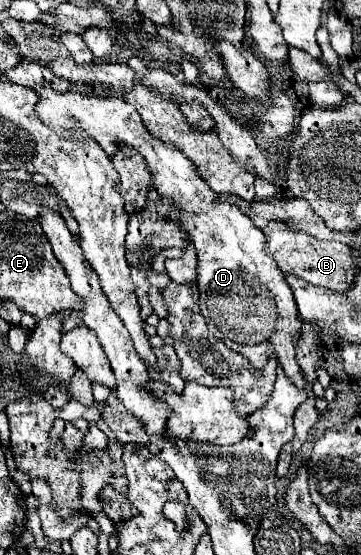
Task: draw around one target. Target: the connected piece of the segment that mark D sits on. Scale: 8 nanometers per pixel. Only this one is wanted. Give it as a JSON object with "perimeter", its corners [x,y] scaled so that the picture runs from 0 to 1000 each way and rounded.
{"perimeter":[[[139,155],[102,157],[97,164],[111,177],[100,187],[100,209],[161,245],[194,249],[205,245],[205,234],[222,231],[244,249],[266,252],[299,281],[327,270],[327,256],[360,259],[399,281],[427,339],[493,375],[499,407],[524,422],[543,447],[554,559],[587,595],[604,587],[609,595],[615,587],[632,587],[637,595],[643,587],[643,605],[632,598],[620,609],[626,623],[676,638],[709,663],[731,659],[742,641],[759,634],[798,681],[848,703],[853,692],[837,685],[831,659],[820,659],[814,645],[820,602],[837,580],[825,577],[825,555],[787,490],[731,454],[731,418],[709,411],[681,386],[654,378],[654,371],[598,364],[598,350],[543,314],[532,292],[465,256],[427,249],[388,220],[377,195],[343,184],[343,177],[222,166],[166,169]]]}

